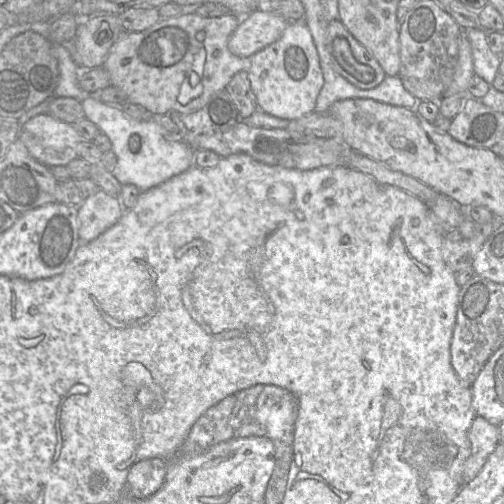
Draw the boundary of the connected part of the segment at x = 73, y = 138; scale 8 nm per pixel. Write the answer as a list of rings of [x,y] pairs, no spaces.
[[[50,113],[22,124],[18,138],[31,156],[47,167],[68,165],[78,157],[77,147],[83,140],[72,124]]]

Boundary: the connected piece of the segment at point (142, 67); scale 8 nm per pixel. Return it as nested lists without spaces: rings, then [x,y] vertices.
[[[191,13],[182,14],[180,16],[171,18],[161,18],[159,22],[141,32],[124,30],[110,49],[110,52],[102,67],[109,74],[111,86],[114,86],[117,89],[119,89],[126,96],[127,102],[145,107],[152,114],[152,116],[169,115],[173,111],[178,111],[182,113],[196,112],[203,108],[203,106],[214,94],[226,90],[228,83],[236,73],[243,70],[247,70],[247,61],[250,58],[242,58],[236,56],[233,53],[231,53],[228,49],[229,38],[239,26],[241,19],[242,18],[239,18],[234,14],[227,14],[219,17],[203,17],[196,13]]]

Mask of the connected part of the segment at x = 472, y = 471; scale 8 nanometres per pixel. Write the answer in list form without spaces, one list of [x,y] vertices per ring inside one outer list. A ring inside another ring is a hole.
[[[475,415],[469,428],[468,438],[471,454],[462,468],[462,485],[479,473],[489,455],[496,449],[500,442],[499,428],[485,418]]]

